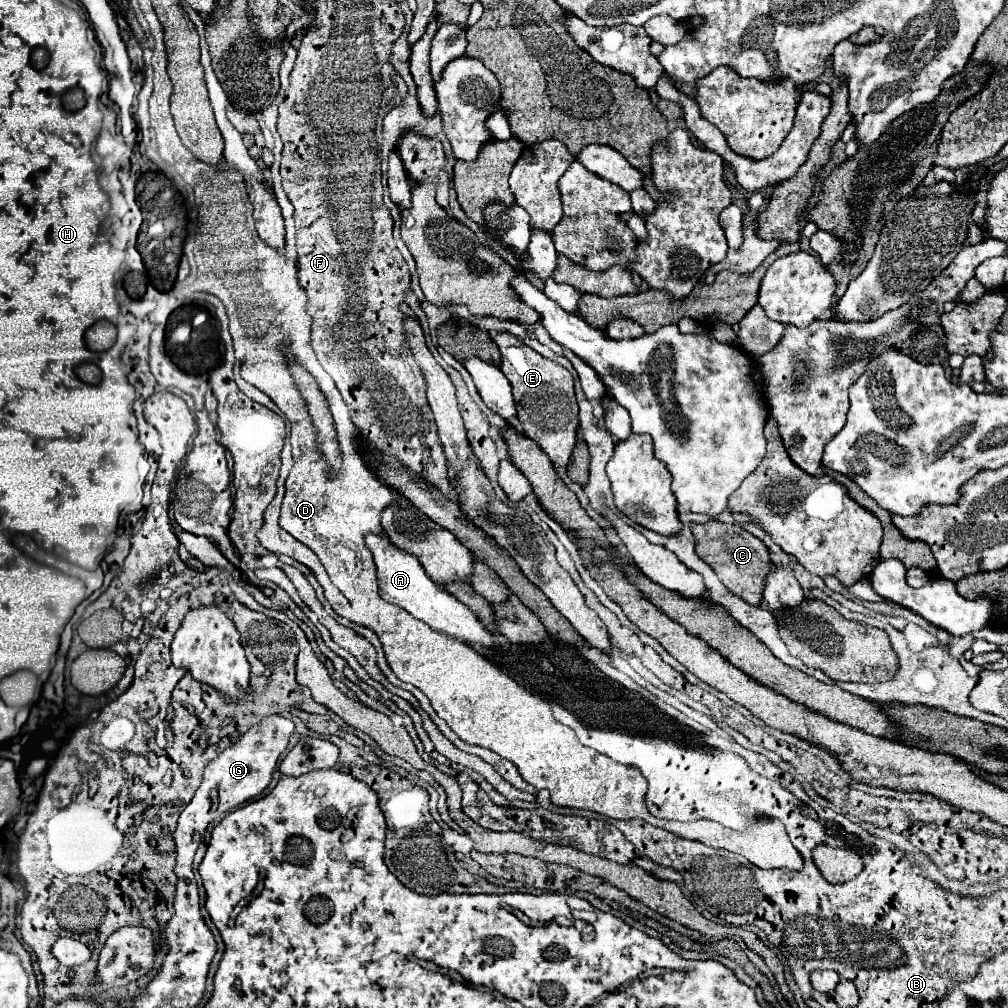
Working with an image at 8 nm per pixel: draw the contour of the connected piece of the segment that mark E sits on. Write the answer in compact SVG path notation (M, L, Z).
M496 333L492 341L498 345L502 353L500 369L512 385L518 421L522 423L524 435L540 445L540 449L550 457L554 467L566 467L574 451L576 431L580 425L572 375L562 365L544 359L510 333Z

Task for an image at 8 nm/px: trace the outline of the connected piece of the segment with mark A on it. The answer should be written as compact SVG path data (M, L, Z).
M366 533L364 541L366 541L366 545L368 545L368 549L374 557L374 563L376 563L376 577L378 577L378 585L380 585L380 597L384 601L404 607L410 615L424 621L432 629L436 629L440 633L446 633L446 635L452 635L452 637L460 639L462 643L472 643L472 645L478 645L478 647L484 647L484 649L494 647L494 639L488 633L488 629L474 617L474 613L470 613L468 607L460 605L460 601L456 597L452 597L440 585L436 585L426 575L426 571L416 561L416 557L412 557L410 553L398 549L394 543L390 543L390 539L386 535Z

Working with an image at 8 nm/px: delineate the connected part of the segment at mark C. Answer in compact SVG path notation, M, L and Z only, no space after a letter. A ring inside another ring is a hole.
M708 521L708 525L694 525L692 527L696 537L696 553L702 561L706 561L718 579L730 589L730 593L744 599L748 605L758 607L762 603L762 591L764 591L764 577L770 573L772 559L768 547L744 531L738 525L726 525L720 521Z

